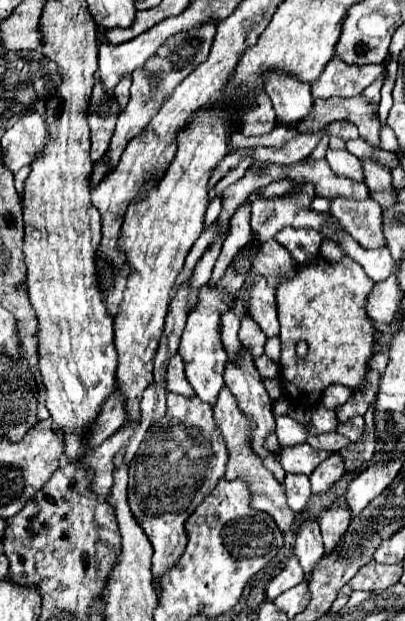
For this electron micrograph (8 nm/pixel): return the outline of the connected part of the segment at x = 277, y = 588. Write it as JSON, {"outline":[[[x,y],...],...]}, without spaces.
{"outline":[[[293,555],[285,567],[267,583],[267,599],[275,599],[277,595],[281,595],[283,591],[299,585],[303,581],[303,573],[301,573],[301,567],[299,567],[299,561],[297,557]]]}

